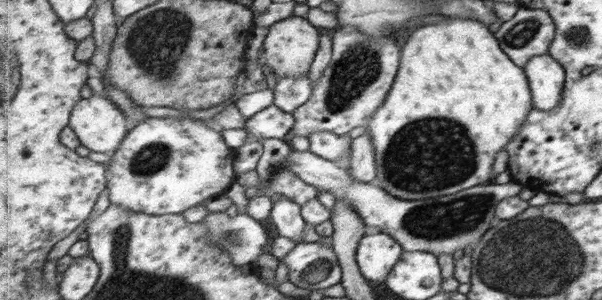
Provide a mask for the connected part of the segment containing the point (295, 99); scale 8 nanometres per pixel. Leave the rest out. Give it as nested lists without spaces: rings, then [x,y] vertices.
[[[310,73],[297,77],[283,76],[272,88],[275,96],[274,104],[292,114],[309,101],[314,90]]]

